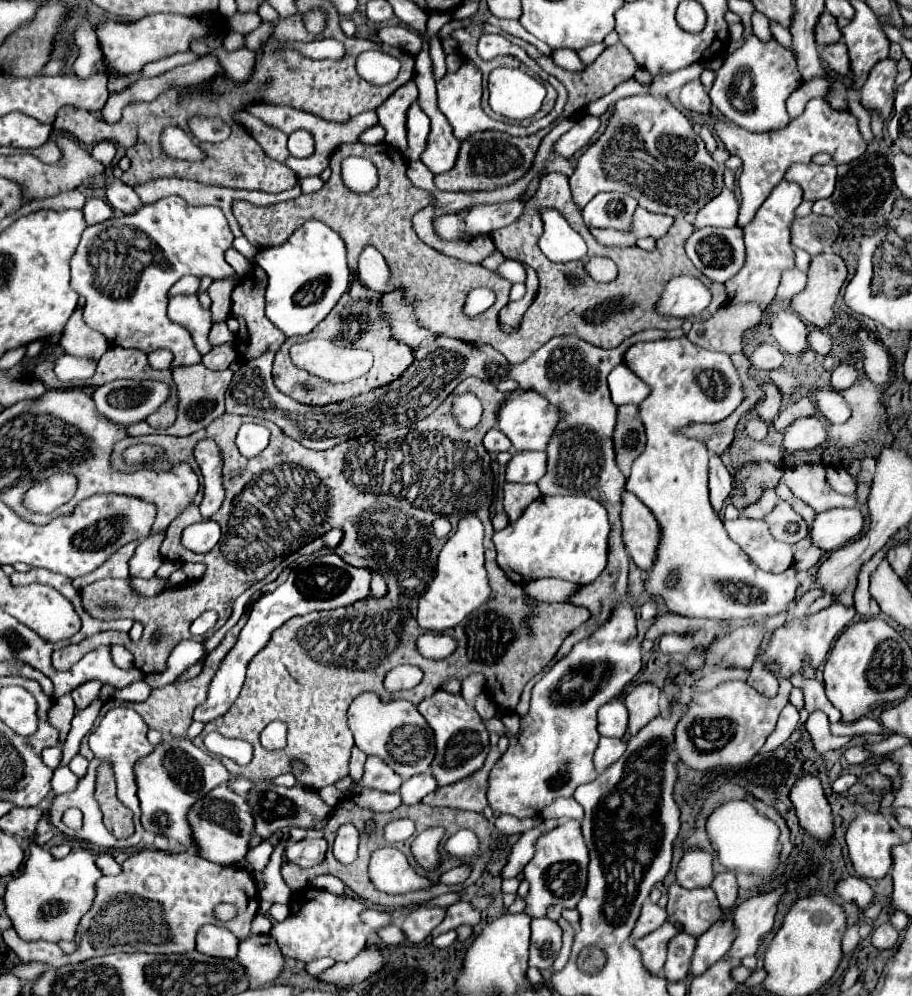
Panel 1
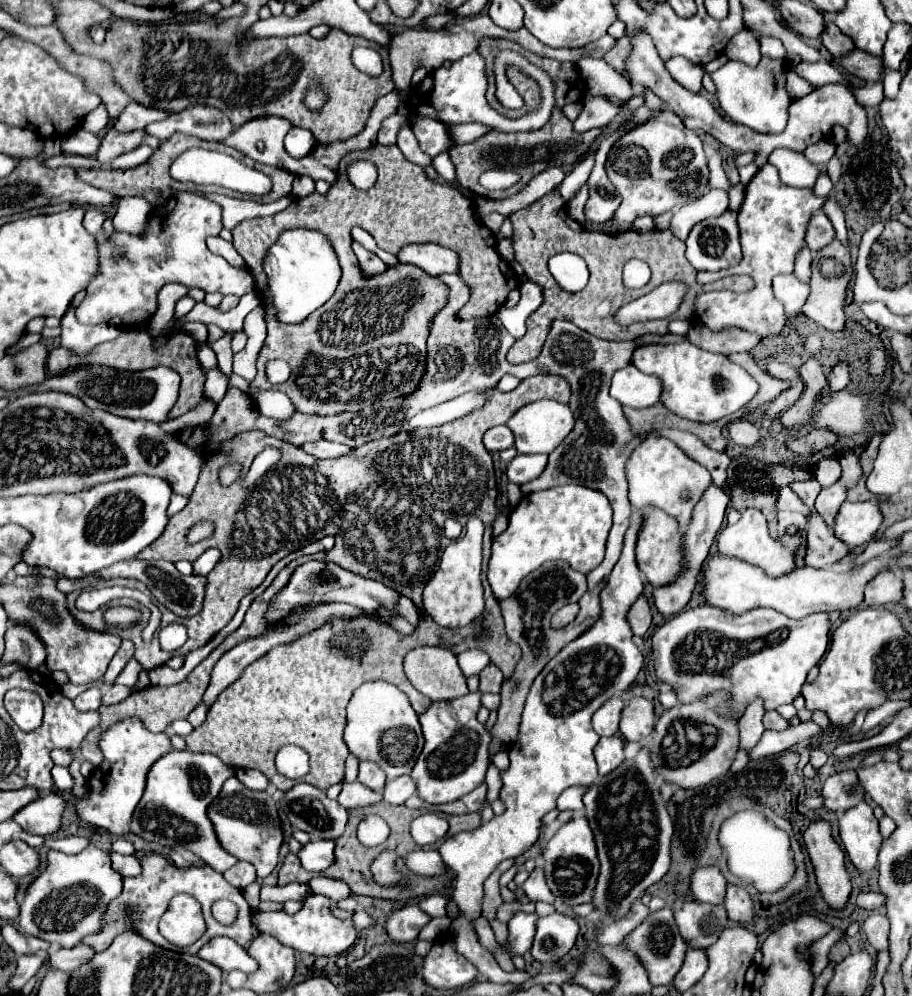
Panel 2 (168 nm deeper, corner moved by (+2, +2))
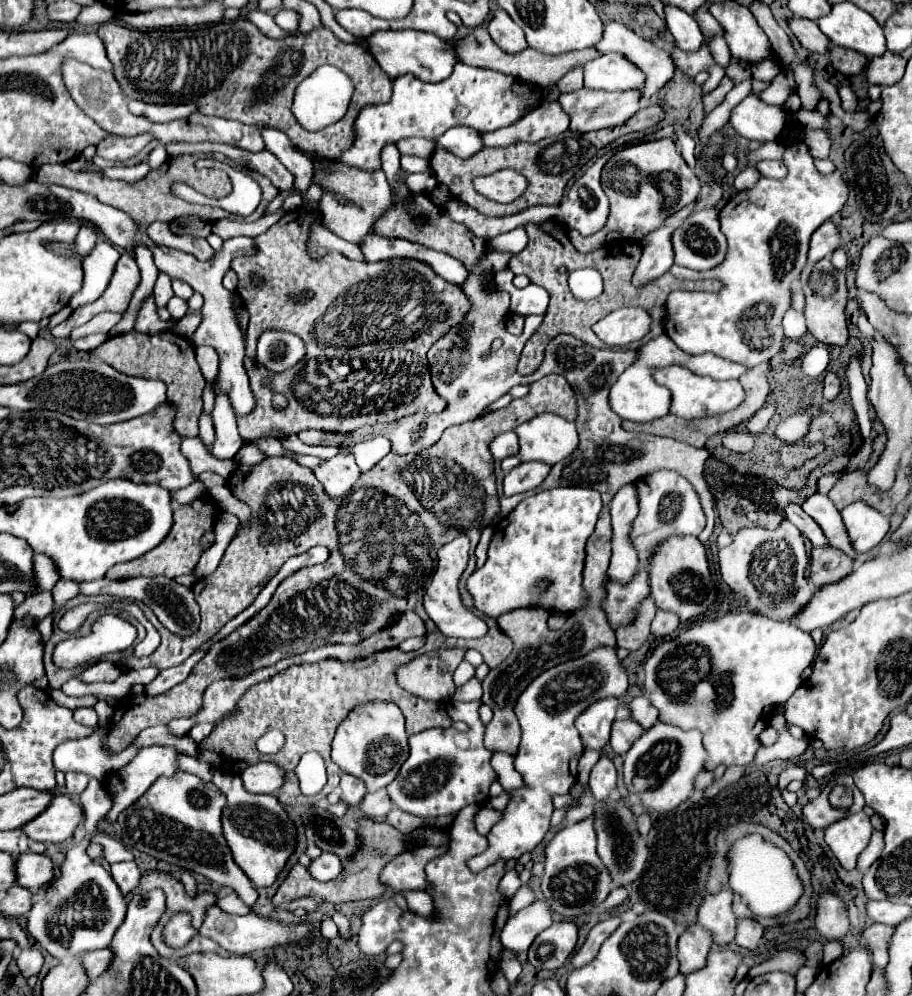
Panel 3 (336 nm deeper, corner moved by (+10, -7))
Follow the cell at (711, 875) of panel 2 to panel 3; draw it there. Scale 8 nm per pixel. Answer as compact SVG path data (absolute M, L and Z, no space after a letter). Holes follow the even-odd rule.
M720 890L718 894L708 894L698 908L698 922L714 934L714 942L724 946L734 942L734 912L732 912L732 892Z

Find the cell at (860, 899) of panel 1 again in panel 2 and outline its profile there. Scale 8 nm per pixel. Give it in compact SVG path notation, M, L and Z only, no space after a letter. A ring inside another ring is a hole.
M860 893L858 895L858 905L862 909L880 909L882 905L886 905L886 897L882 893Z

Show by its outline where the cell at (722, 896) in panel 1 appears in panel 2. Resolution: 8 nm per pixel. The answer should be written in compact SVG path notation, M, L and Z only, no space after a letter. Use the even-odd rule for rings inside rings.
M734 885L728 887L724 907L728 911L730 921L740 923L740 925L748 925L754 919L754 905L752 903L754 901L752 901L752 897L748 895L746 889L734 887Z

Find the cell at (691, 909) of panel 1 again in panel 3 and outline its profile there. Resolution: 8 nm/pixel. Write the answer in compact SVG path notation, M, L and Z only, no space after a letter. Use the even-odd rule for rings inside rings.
M690 924L678 940L678 960L680 972L690 974L706 964L706 956L712 948L712 932L700 928L700 924Z

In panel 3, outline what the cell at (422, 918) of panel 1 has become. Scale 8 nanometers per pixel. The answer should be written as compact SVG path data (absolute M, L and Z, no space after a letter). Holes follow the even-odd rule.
M384 900L372 906L362 916L362 928L358 934L358 946L364 954L376 956L382 954L394 940L398 932L398 920L402 910L396 906L394 900Z

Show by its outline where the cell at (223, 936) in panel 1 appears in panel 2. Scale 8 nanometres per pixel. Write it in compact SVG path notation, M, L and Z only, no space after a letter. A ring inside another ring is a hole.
M228 937L212 939L208 945L204 945L198 951L198 957L220 967L224 973L230 973L232 969L240 969L244 973L254 973L258 969L256 959L252 959L244 947L236 945Z

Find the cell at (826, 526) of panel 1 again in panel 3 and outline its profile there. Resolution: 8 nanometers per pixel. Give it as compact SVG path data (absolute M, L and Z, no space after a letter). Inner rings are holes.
M854 502L842 510L842 520L858 554L872 550L888 532L890 520L864 502Z

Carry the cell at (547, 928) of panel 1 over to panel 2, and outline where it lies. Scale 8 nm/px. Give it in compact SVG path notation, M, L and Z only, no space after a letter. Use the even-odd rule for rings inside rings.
M560 913L540 917L530 953L540 963L554 963L574 947L576 937L578 937L578 923L574 917Z

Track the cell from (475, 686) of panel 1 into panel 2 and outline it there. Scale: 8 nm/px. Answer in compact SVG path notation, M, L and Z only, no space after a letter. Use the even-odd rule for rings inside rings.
M468 649L458 655L458 663L460 663L460 669L464 671L464 675L470 677L470 675L478 675L490 663L490 657L482 649Z

